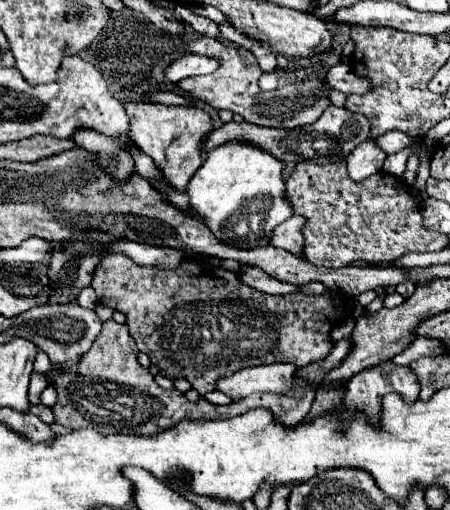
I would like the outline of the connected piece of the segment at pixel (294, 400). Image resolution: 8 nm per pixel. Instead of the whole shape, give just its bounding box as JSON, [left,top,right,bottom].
[53,321,353,435]

